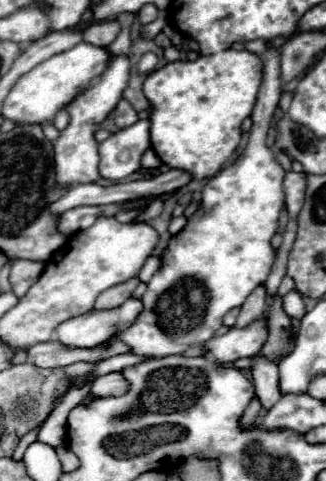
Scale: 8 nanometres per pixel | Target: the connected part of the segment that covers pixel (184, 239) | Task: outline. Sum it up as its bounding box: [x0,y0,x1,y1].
[121,39,285,357]

